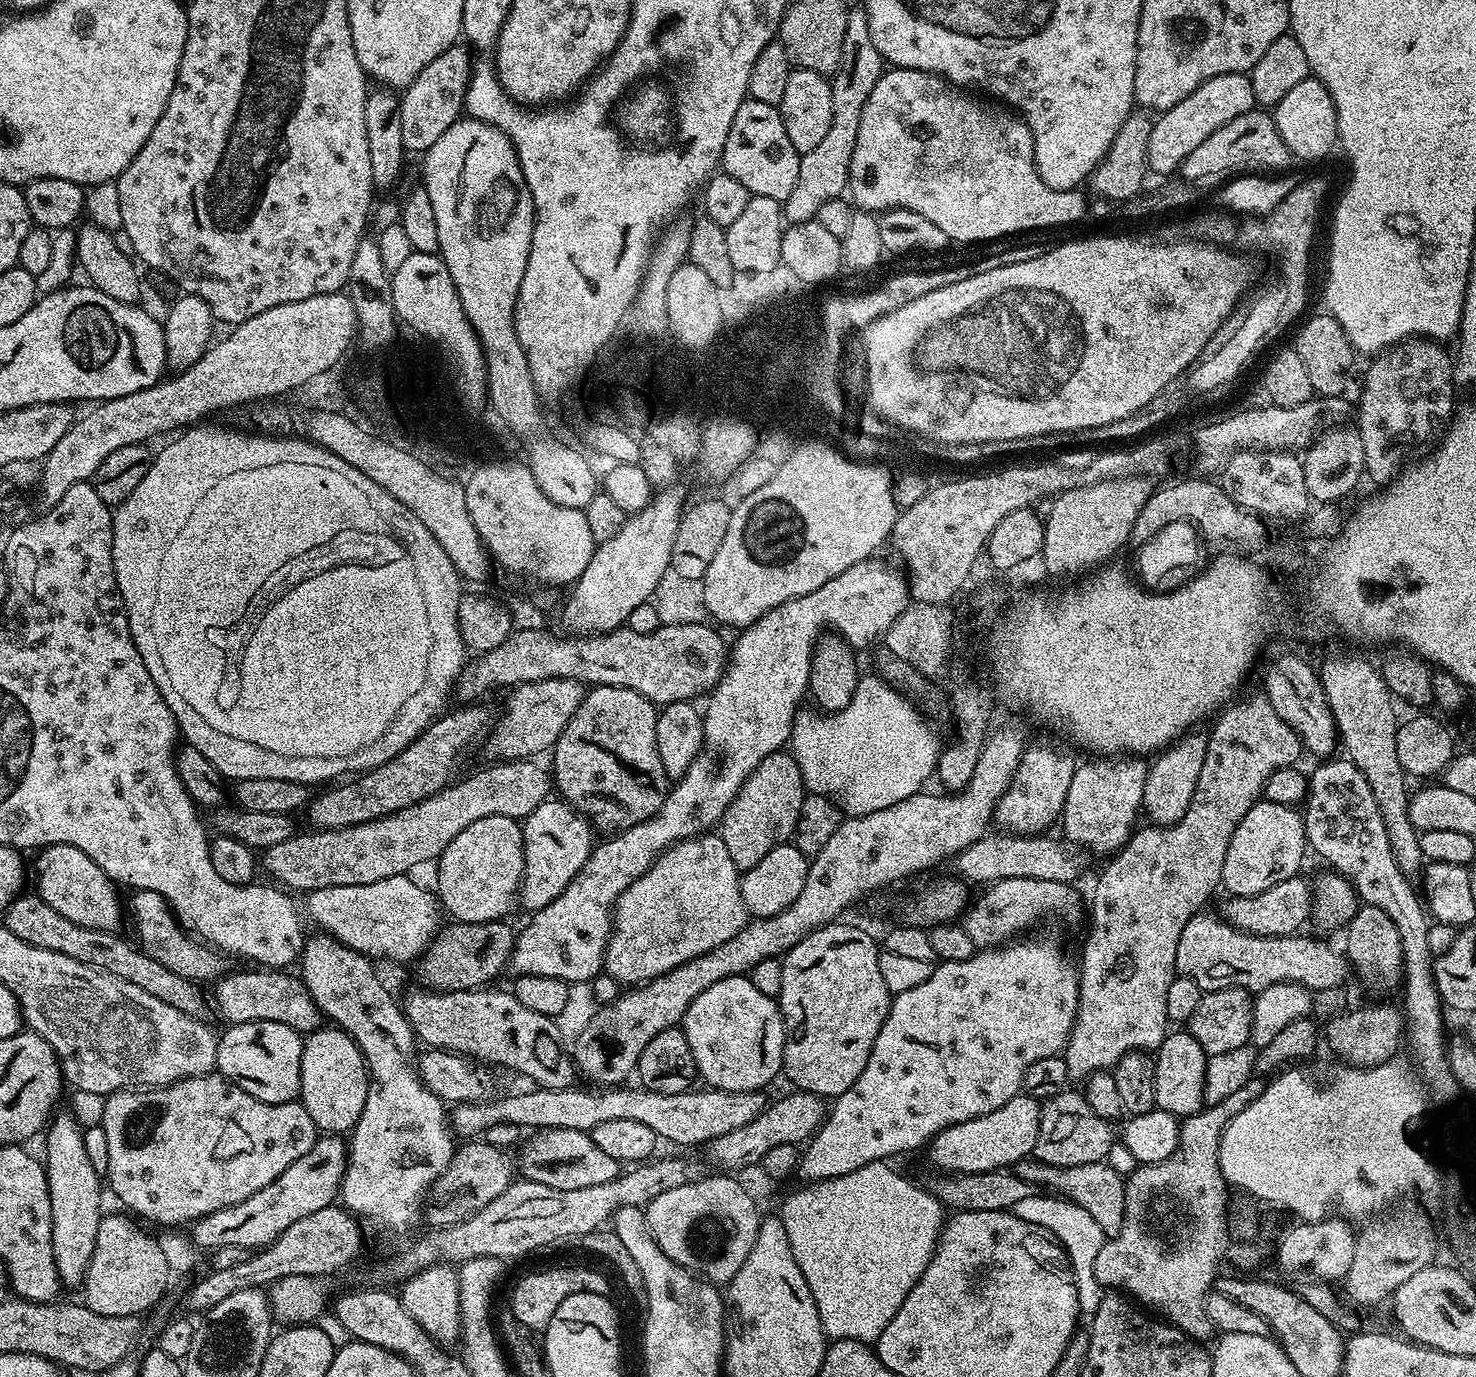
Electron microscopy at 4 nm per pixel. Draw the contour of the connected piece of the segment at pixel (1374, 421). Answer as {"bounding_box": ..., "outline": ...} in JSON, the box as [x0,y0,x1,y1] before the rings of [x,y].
{"bounding_box":[1354,338,1454,486],"outline":[[[1427,338],[1405,340],[1379,353],[1364,372],[1364,389],[1360,392],[1360,409],[1354,412],[1354,427],[1362,438],[1364,471],[1376,486],[1391,484],[1405,467],[1407,456],[1432,435],[1435,437],[1440,419],[1453,411],[1454,360],[1444,348],[1447,347],[1443,343]]]}

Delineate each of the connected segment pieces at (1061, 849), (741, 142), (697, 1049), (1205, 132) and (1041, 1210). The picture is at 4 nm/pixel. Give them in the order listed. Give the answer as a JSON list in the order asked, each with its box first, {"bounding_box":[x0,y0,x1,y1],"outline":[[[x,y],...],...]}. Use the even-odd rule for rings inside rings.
[{"bounding_box":[954,834,1090,885],"outline":[[[989,834],[974,842],[966,850],[954,857],[955,875],[973,885],[987,885],[1006,878],[1034,878],[1035,880],[1053,880],[1054,882],[1076,882],[1084,872],[1090,859],[1087,851],[1081,850],[1063,839],[1051,840],[1051,835],[1017,836],[1015,834]]]},{"bounding_box":[722,98,801,202],"outline":[[[746,98],[730,122],[730,134],[726,138],[722,157],[723,171],[729,172],[753,196],[772,198],[783,202],[790,198],[794,182],[798,182],[798,166],[801,153],[794,150],[790,138],[786,138],[786,126],[777,105]]]},{"bounding_box":[682,976,785,1092],"outline":[[[731,976],[721,980],[720,982],[714,983],[710,986],[709,990],[703,991],[702,994],[698,996],[691,1003],[690,1007],[687,1008],[687,1012],[684,1015],[682,1021],[682,1031],[687,1041],[690,1044],[691,1054],[694,1055],[695,1066],[697,1068],[697,1073],[702,1080],[706,1080],[707,1084],[711,1089],[722,1091],[722,1092],[752,1092],[759,1091],[766,1088],[766,1084],[772,1081],[776,1074],[777,1076],[781,1073],[783,1069],[784,1061],[784,1044],[785,1044],[785,1026],[784,1017],[780,1012],[779,1003],[771,996],[759,992],[755,989],[752,980],[747,976]]]},{"bounding_box":[1146,72,1256,178],"outline":[[[1242,72],[1218,74],[1214,78],[1202,82],[1202,86],[1198,86],[1198,90],[1186,94],[1186,98],[1182,98],[1182,102],[1170,106],[1152,120],[1150,142],[1146,146],[1149,169],[1153,173],[1156,171],[1160,178],[1168,178],[1179,173],[1180,163],[1201,142],[1206,142],[1206,138],[1210,138],[1210,134],[1214,134],[1214,130],[1226,126],[1226,122],[1234,122],[1234,118],[1238,118],[1238,114],[1246,114],[1256,107],[1251,75]]]},{"bounding_box":[1012,1193,1106,1318],"outline":[[[1036,1193],[1018,1202],[1012,1209],[1016,1216],[1027,1220],[1037,1229],[1047,1232],[1064,1248],[1067,1259],[1072,1262],[1072,1281],[1078,1294],[1081,1315],[1091,1318],[1097,1312],[1099,1303],[1104,1297],[1105,1288],[1096,1279],[1094,1262],[1104,1245],[1106,1237],[1096,1223],[1096,1219],[1080,1206],[1068,1199],[1054,1194]]]}]

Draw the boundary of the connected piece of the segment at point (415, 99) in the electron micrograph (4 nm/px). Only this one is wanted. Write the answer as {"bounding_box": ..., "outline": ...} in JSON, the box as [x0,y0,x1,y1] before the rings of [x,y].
{"bounding_box":[399,42,474,154],"outline":[[[457,42],[447,48],[414,82],[403,89],[399,97],[399,112],[402,126],[402,146],[405,153],[423,154],[450,130],[454,121],[461,119],[464,112],[464,99],[468,83],[474,71],[474,56],[467,52],[469,49],[463,43]]]}

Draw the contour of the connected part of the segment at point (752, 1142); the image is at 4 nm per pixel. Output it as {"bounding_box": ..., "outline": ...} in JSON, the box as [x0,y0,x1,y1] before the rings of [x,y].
{"bounding_box":[710,1090,826,1170],"outline":[[[792,1090],[789,1096],[784,1096],[781,1100],[776,1100],[767,1105],[754,1122],[746,1122],[738,1130],[730,1130],[730,1134],[722,1134],[720,1138],[710,1141],[712,1148],[712,1160],[718,1164],[719,1169],[732,1170],[728,1168],[744,1168],[747,1164],[759,1165],[761,1158],[774,1150],[774,1146],[786,1146],[794,1144],[803,1145],[816,1135],[816,1131],[826,1119],[825,1097],[816,1096],[813,1092],[801,1092]]]}

